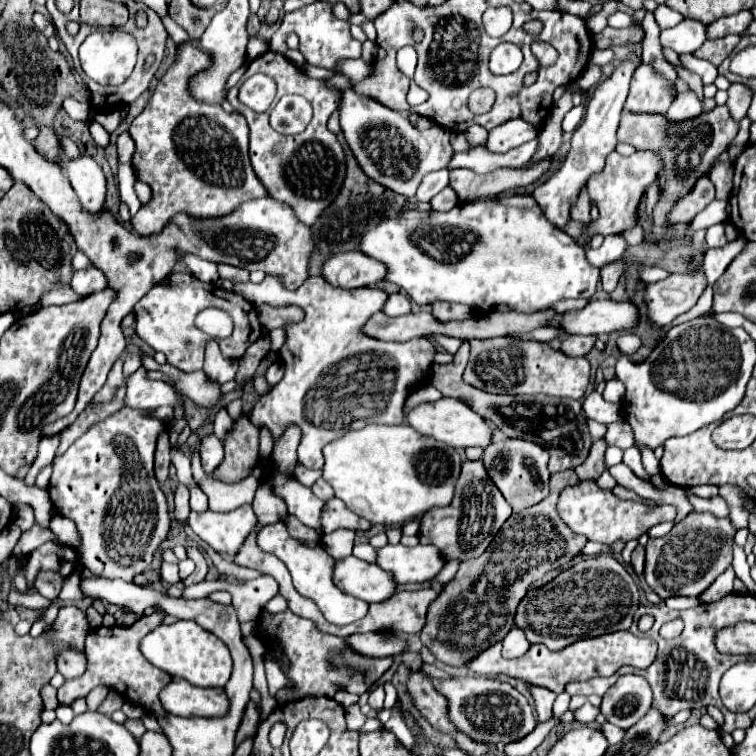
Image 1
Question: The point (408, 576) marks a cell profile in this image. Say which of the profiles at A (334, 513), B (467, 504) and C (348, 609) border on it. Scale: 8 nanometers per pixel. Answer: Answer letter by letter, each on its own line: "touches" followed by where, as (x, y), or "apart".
A: apart
B: touches (436, 548)
C: apart

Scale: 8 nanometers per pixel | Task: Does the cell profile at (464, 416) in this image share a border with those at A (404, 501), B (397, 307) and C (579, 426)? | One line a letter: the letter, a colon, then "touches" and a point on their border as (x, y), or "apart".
A: touches (430, 436)
B: apart
C: touches (469, 407)

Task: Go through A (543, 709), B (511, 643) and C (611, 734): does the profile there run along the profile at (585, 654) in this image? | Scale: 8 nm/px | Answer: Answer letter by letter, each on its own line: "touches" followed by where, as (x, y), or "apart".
A: touches (541, 686)
B: touches (511, 658)
C: apart

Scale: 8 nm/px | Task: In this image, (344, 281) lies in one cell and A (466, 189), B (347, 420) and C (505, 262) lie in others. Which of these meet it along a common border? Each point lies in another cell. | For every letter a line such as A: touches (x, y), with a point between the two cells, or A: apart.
A: apart
B: touches (342, 287)
C: touches (374, 260)

